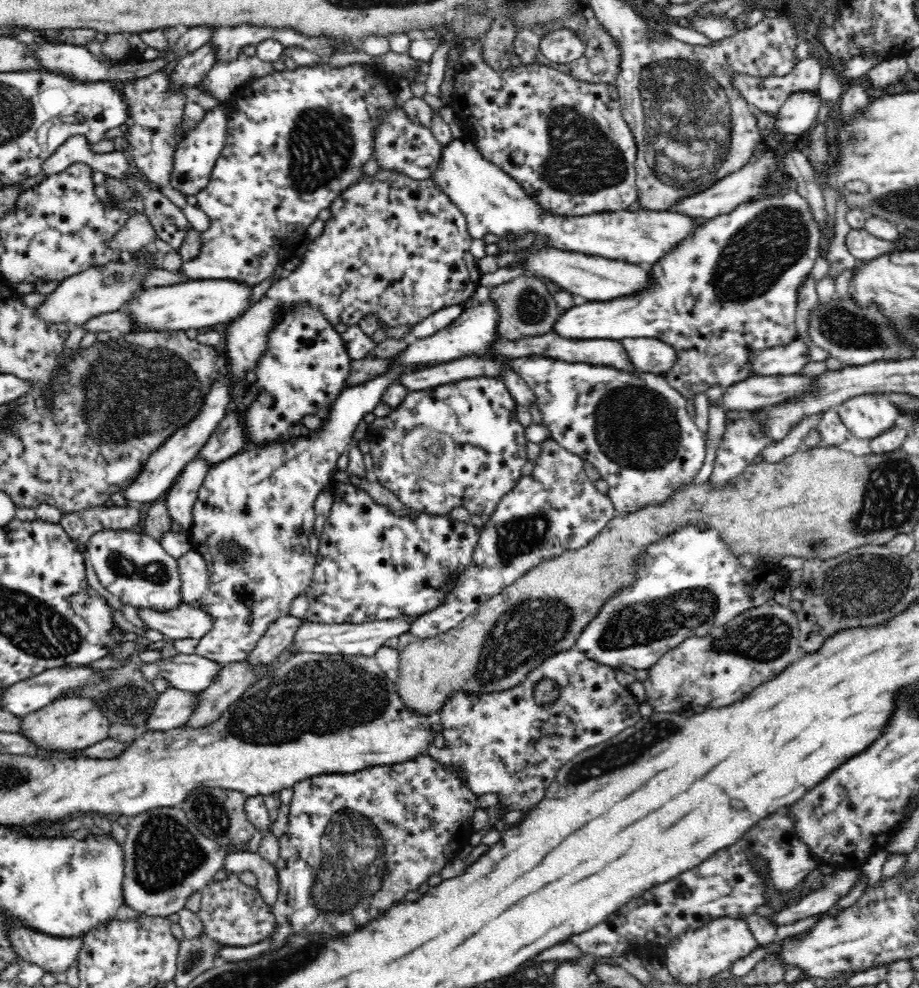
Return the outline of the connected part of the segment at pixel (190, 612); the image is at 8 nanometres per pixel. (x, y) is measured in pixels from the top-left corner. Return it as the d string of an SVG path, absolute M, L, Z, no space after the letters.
M182 603L163 615L150 609L138 609L139 617L147 628L158 630L166 638L182 640L182 638L202 638L212 630L212 617L200 607Z

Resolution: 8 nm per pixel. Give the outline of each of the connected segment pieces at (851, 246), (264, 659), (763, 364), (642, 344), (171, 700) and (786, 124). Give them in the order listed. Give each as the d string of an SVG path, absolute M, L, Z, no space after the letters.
M851 228L846 235L845 245L848 252L855 259L862 261L869 261L883 254L898 250L898 246L896 248L893 241L876 238L876 235L868 233L865 228Z
M290 613L279 616L259 638L254 650L245 659L252 667L272 665L278 662L283 652L294 640L294 634L304 624L306 618L296 618Z
M795 339L791 344L782 347L765 348L755 353L752 358L750 376L784 376L800 375L810 361L810 348Z
M638 338L623 339L628 359L634 363L634 369L654 375L664 375L670 371L678 360L674 348L657 339Z
M167 689L154 704L152 714L141 726L136 726L139 733L150 731L169 731L171 728L182 727L192 716L200 693Z
M808 91L792 93L786 102L779 108L775 117L775 130L779 136L795 138L796 136L813 129L817 123L822 98Z

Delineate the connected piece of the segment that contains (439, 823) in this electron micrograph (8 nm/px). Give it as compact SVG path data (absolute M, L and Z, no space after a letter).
M433 752L420 754L414 760L406 760L400 764L384 764L384 766L370 766L358 772L350 774L332 774L312 776L306 780L301 780L293 786L293 796L289 804L290 816L288 818L288 830L284 836L280 836L278 843L280 846L280 855L274 863L276 873L278 873L278 896L274 906L272 907L275 916L276 928L271 936L258 944L246 947L230 947L224 945L224 948L218 952L217 961L240 962L240 960L254 960L258 956L274 953L285 946L285 943L292 937L292 934L306 934L312 932L324 933L326 938L332 934L334 937L348 936L352 932L356 932L358 928L366 926L370 920L382 916L390 906L394 906L396 902L405 902L404 896L407 892L418 890L421 884L427 882L430 876L440 875L442 869L454 857L462 856L468 849L468 841L474 833L472 828L472 819L474 813L480 808L478 796L474 794L454 772L450 772L443 763L433 758Z

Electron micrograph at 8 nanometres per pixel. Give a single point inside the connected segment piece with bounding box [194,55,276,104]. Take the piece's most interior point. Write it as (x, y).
(222, 81)

